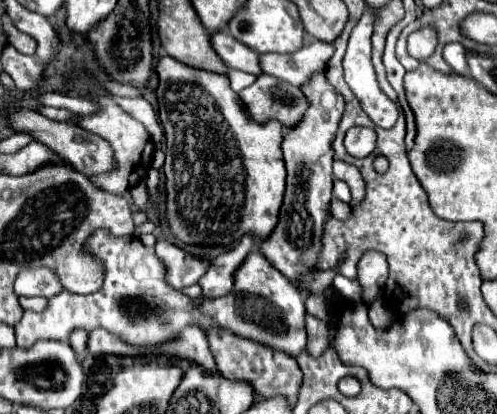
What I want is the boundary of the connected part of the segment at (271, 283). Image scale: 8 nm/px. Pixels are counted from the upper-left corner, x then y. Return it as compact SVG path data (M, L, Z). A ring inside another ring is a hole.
M262 252L248 254L246 262L238 268L232 294L224 298L206 300L206 305L204 296L201 296L200 300L202 314L210 316L214 322L218 322L218 326L234 332L236 336L262 342L270 348L288 352L290 356L298 356L302 350L306 350L308 334L304 320L304 296L294 282L290 282L264 258Z

